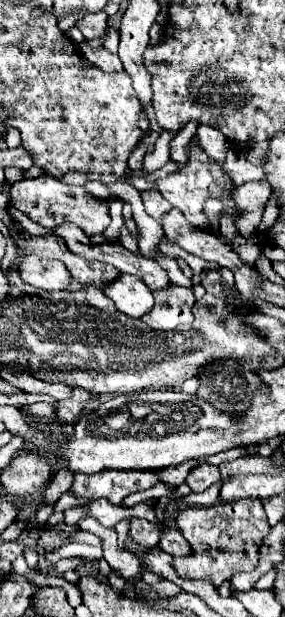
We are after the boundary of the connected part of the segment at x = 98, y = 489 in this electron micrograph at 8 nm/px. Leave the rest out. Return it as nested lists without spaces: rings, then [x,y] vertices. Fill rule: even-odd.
[[[99,472],[91,476],[75,474],[71,494],[79,500],[105,498],[111,504],[119,506],[125,496],[139,490],[147,490],[155,484],[155,472]]]

